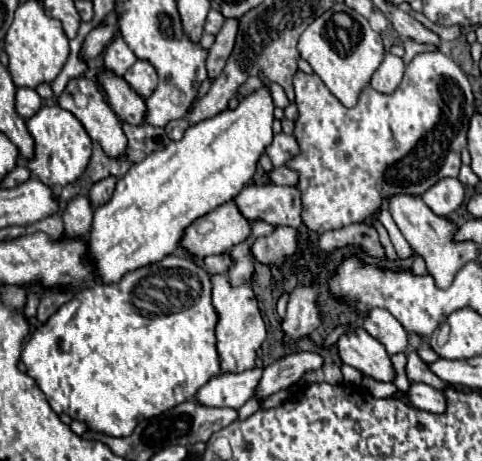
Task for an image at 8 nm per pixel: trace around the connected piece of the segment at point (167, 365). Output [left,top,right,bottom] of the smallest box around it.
[22,255,220,437]

